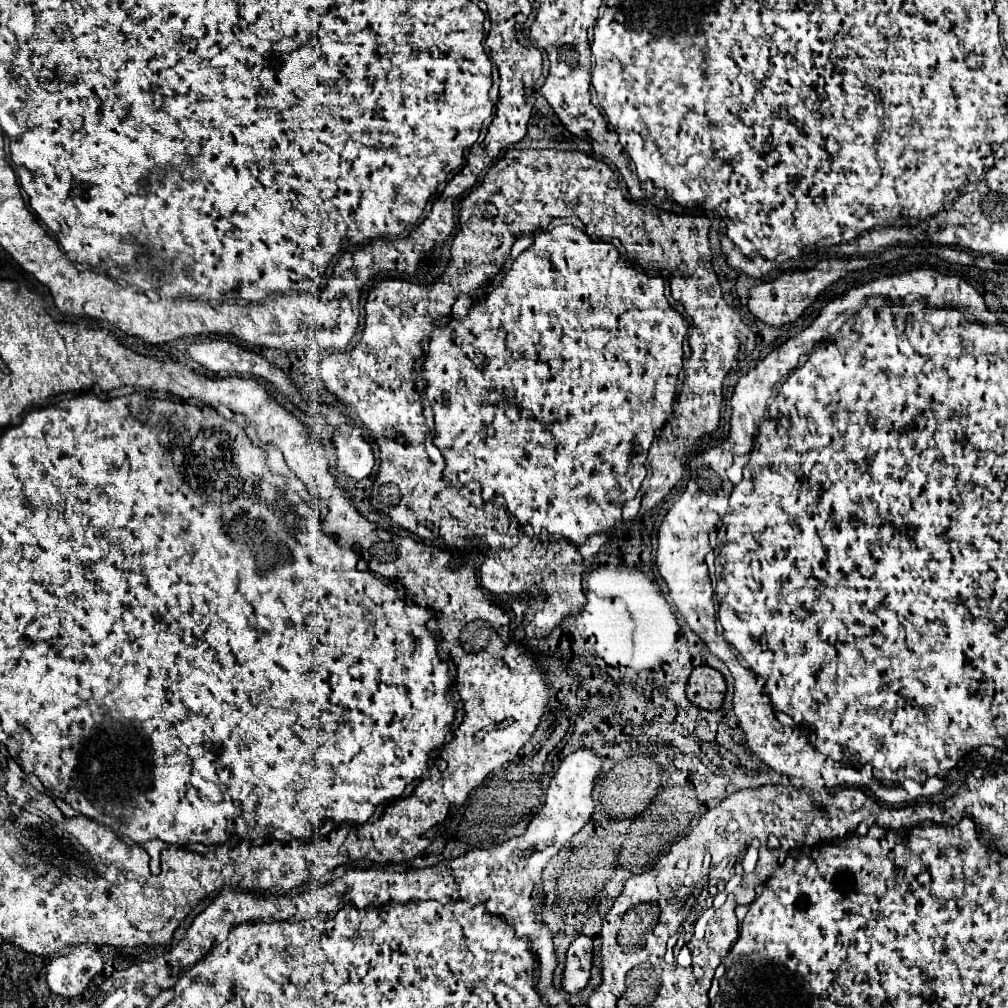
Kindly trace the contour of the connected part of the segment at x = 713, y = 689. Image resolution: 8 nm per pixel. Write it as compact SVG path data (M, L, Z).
M697 666L687 682L687 698L699 708L721 708L725 690L725 678L709 666Z

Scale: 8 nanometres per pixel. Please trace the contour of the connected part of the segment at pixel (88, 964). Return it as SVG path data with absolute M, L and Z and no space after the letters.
M81 944L51 960L47 968L47 984L51 992L65 998L75 998L87 988L93 976L101 972L101 968L103 960L97 948L91 944Z

